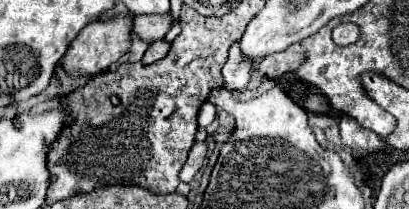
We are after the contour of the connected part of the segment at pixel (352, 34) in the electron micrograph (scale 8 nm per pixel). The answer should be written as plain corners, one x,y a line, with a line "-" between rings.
340,23
338,27
334,27
332,31
332,39
336,45
348,47
352,43
356,43
360,37
360,27
356,23

